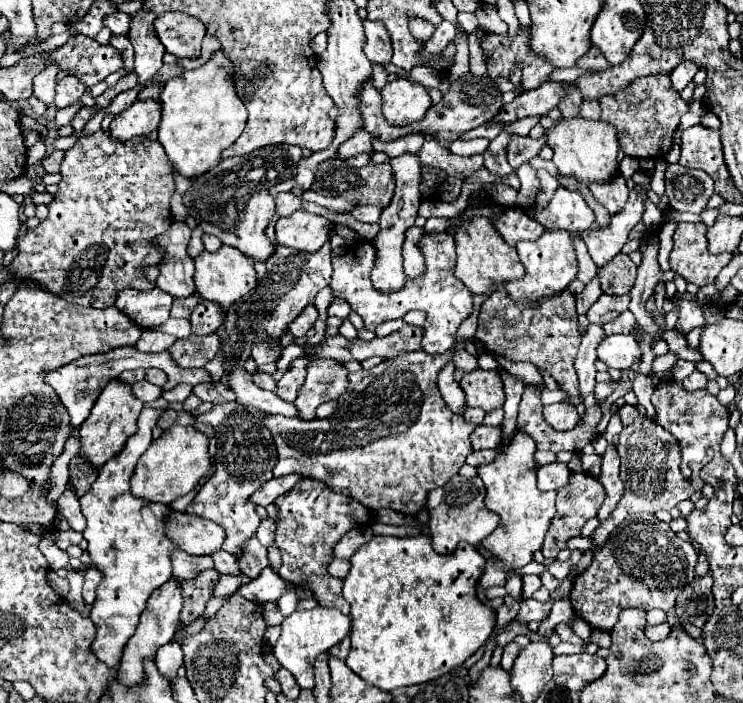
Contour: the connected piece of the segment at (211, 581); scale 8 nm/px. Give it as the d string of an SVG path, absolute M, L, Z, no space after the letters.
M208 569L202 571L196 579L180 579L180 587L182 587L182 623L190 625L192 621L196 621L196 617L200 617L206 609L206 603L214 597L214 589L216 583L220 579L220 573L216 569Z

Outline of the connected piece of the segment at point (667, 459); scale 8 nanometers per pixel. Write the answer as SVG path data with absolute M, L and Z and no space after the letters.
M624 405L620 409L620 419L624 423L624 429L620 433L618 453L620 453L620 479L624 481L624 495L618 501L616 509L600 521L600 525L590 535L592 539L592 553L596 553L608 539L608 535L626 519L640 513L656 513L656 511L670 511L680 501L690 499L696 491L702 491L704 481L694 475L692 481L686 481L680 473L680 445L676 443L676 437L668 433L658 423L650 421L646 415L640 415L636 407Z

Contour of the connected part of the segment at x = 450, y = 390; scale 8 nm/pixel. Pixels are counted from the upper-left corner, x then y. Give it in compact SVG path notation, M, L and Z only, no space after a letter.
M448 363L448 365L440 371L440 375L438 375L438 389L440 389L446 405L450 407L450 411L456 413L456 415L464 415L464 411L466 411L464 391L462 391L460 385L454 381L452 373L454 373L454 365Z

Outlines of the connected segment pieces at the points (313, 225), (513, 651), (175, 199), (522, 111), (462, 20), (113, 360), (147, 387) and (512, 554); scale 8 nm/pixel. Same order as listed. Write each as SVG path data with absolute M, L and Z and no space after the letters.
M304 209L282 217L276 221L276 239L280 245L298 249L298 251L318 251L330 235L330 221L322 215L308 213Z
M512 641L512 643L508 643L506 647L504 647L504 653L502 653L502 663L500 663L500 667L504 669L504 671L508 671L510 673L510 669L512 669L512 663L516 661L516 655L520 653L520 647Z
M174 192L171 197L170 204L173 218L177 221L184 222L188 216L188 212L183 203L182 196L178 192Z
M542 83L532 91L524 91L510 105L504 105L494 121L516 121L528 115L546 115L550 109L556 109L564 97L564 83Z
M460 12L457 17L458 22L470 34L478 26L478 20L474 13Z
M118 347L114 351L108 353L98 353L98 355L88 355L88 357L80 357L68 365L62 365L60 369L54 369L46 375L46 383L54 387L54 391L58 393L60 401L64 403L64 407L68 409L70 415L70 425L72 427L80 427L82 421L88 417L94 401L98 399L100 391L106 387L106 383L114 377L118 377L122 371L126 369L138 369L138 367L156 367L162 369L168 375L168 381L164 385L164 389L172 389L178 383L188 383L188 385L198 385L198 383L210 383L212 377L206 369L184 369L178 363L172 363L172 357L168 351L160 351L160 353L138 353L134 347Z
M142 379L142 381L138 381L138 383L132 385L132 393L134 393L140 401L150 403L150 401L156 401L156 399L162 397L162 387L152 385L152 383L148 383L146 379Z
M516 431L512 443L498 453L494 463L478 467L480 479L486 485L486 507L492 513L500 515L500 525L480 543L492 555L486 557L486 567L478 581L478 589L484 593L490 587L506 587L506 581L518 573L516 569L522 569L534 559L534 553L542 549L548 525L556 513L556 493L542 493L536 487L534 453L534 441L528 435Z

